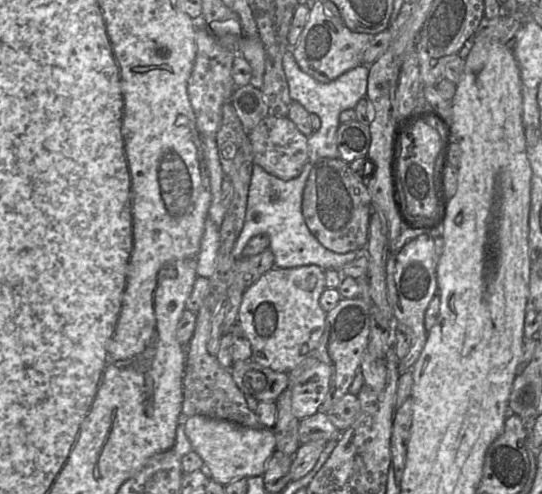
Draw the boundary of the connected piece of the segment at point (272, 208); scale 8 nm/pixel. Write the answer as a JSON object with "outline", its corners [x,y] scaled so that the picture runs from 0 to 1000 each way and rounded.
{"outline":[[[568,326],[550,358],[526,366],[494,350],[480,334],[469,332],[459,377],[452,447],[430,502],[430,516],[434,522],[446,520],[448,506],[463,482],[476,474],[491,472],[498,480],[496,502],[506,514],[507,543],[544,543],[565,536],[585,536],[600,547],[627,547],[633,536],[661,520],[677,518],[681,524],[681,512],[675,498],[640,512],[620,512],[598,500],[570,466],[557,429],[557,407],[563,374],[576,338],[577,332]]]}

